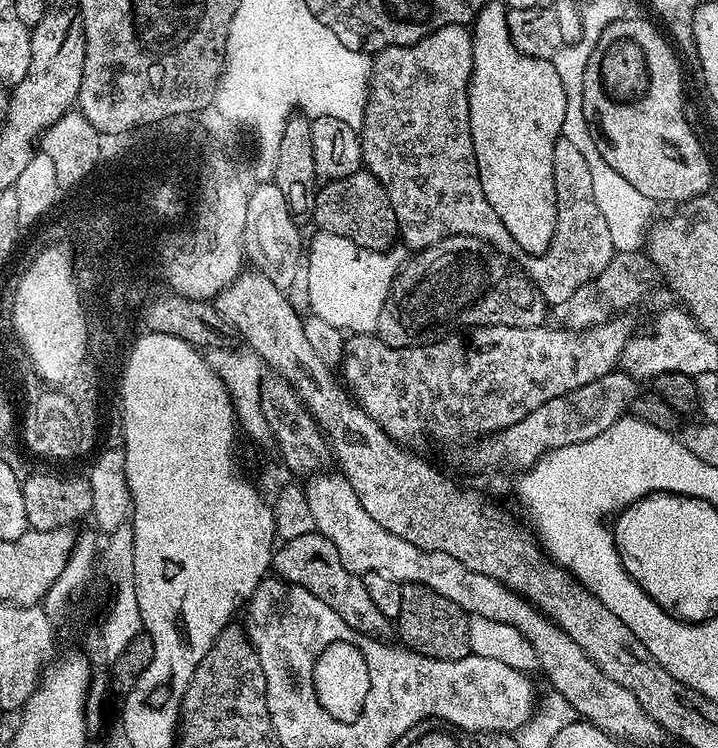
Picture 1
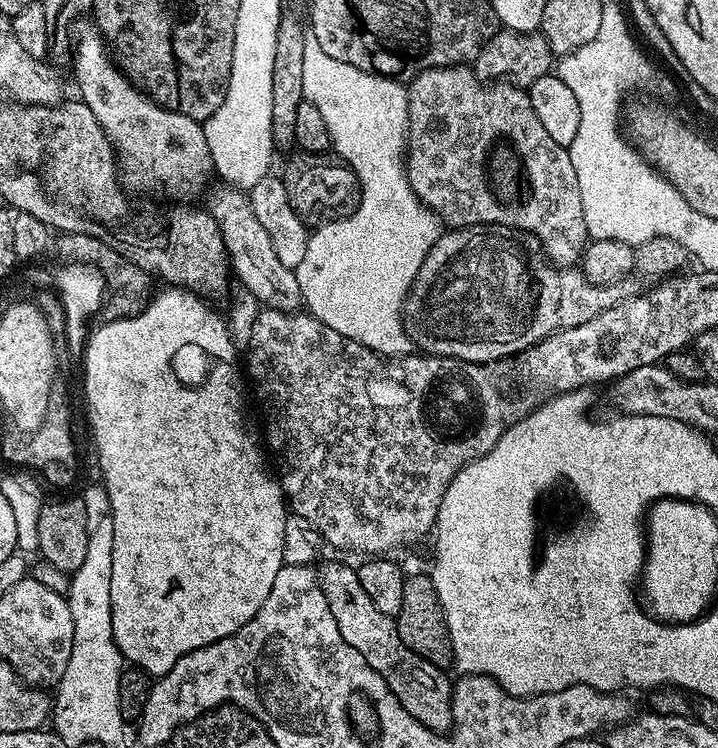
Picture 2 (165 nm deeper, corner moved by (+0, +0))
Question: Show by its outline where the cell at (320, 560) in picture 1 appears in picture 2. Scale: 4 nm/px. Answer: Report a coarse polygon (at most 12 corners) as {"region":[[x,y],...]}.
{"region":[[353,565],[320,588],[342,638],[427,728],[447,731],[453,681],[402,638]]}

